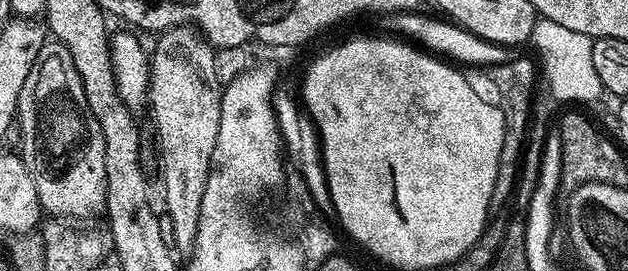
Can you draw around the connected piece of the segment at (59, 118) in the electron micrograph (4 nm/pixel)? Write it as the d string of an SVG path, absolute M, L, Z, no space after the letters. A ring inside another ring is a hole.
M51 38L44 42L39 51L39 61L33 70L29 70L25 86L21 86L17 130L18 126L19 140L23 143L23 164L37 186L40 209L48 217L66 218L71 222L102 213L106 206L105 138L97 118L86 102L85 90L69 50L57 39Z

